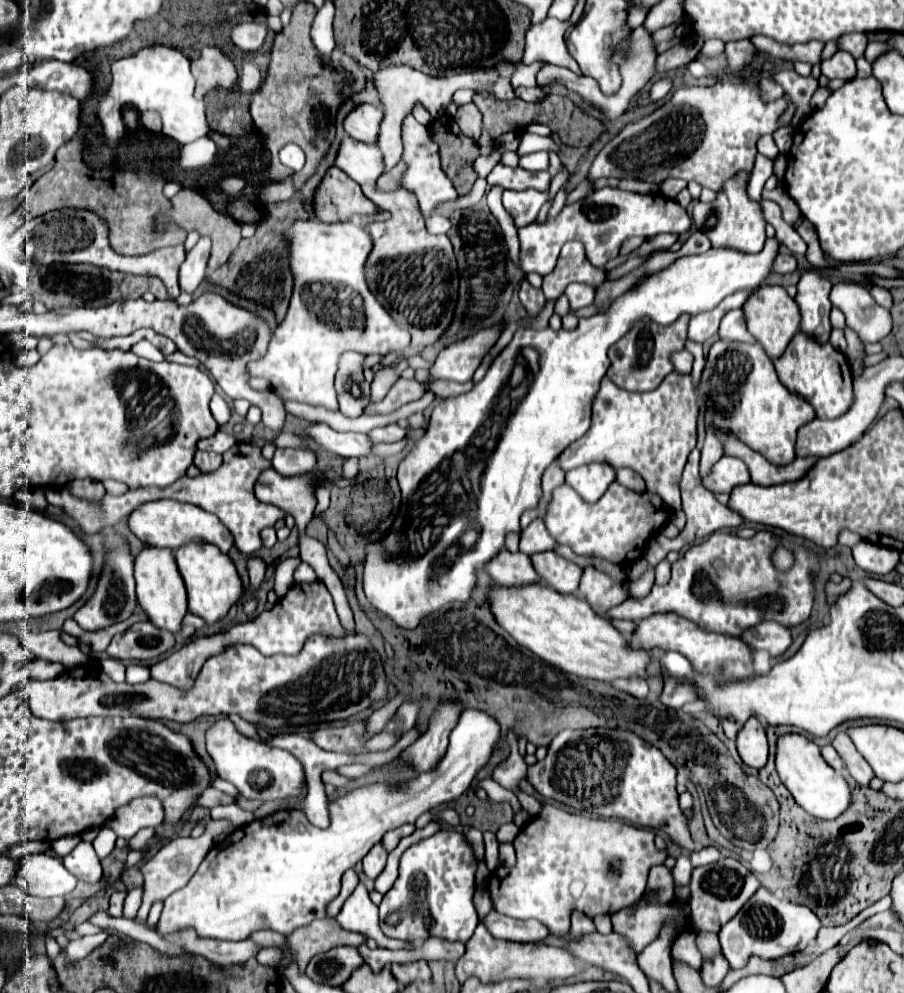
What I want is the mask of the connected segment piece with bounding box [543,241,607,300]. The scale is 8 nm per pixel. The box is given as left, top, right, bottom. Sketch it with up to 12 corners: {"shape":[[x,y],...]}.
{"shape":[[581,242],[561,248],[543,276],[545,298],[555,300],[569,282],[599,286],[607,274],[587,260]]}

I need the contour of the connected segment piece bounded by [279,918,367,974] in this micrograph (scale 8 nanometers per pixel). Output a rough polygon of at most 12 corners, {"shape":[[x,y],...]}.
{"shape":[[335,918],[315,920],[287,936],[287,958],[299,968],[333,946],[359,946],[365,934],[343,930]]}

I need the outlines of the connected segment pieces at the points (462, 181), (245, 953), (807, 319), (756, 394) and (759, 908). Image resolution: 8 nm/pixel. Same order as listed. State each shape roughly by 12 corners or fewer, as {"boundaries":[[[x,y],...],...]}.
{"boundaries":[[[443,114],[427,128],[443,172],[459,194],[477,180],[469,162],[477,144]],[[179,930],[163,940],[231,966],[257,956],[251,940],[223,942]],[[803,272],[795,302],[801,330],[829,342],[831,282]],[[715,342],[705,414],[771,464],[795,460],[811,404],[759,344]],[[761,886],[721,926],[731,968],[803,950],[821,928],[807,906]]]}

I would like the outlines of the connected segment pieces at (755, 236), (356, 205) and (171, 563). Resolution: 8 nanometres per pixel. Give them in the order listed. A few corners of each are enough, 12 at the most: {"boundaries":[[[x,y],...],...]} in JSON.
{"boundaries":[[[749,174],[723,182],[717,198],[697,202],[693,224],[713,246],[753,254],[765,244]],[[331,166],[315,190],[323,222],[375,214],[361,186]],[[171,548],[135,558],[139,606],[173,634],[187,612]]]}

